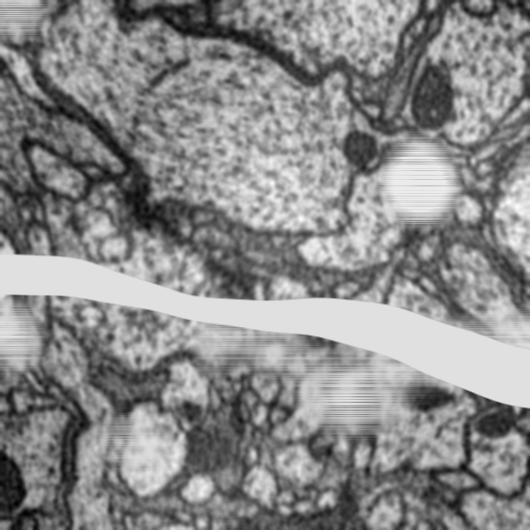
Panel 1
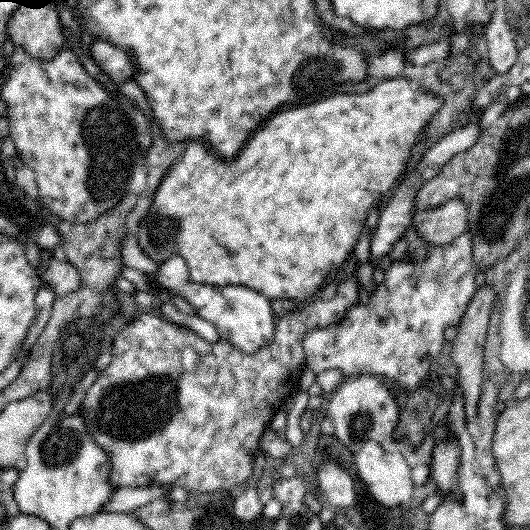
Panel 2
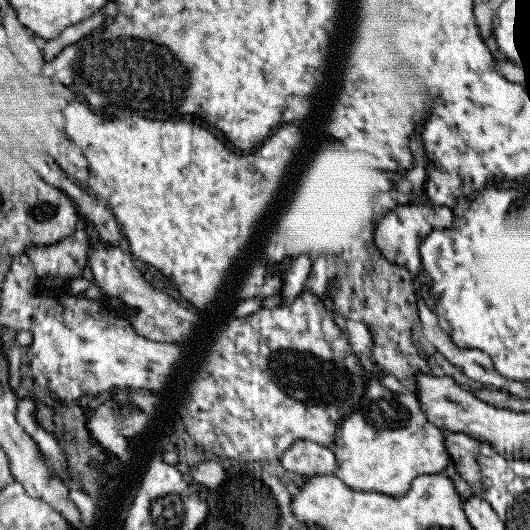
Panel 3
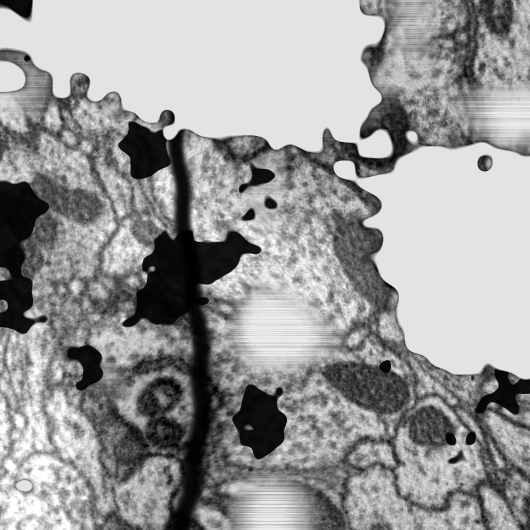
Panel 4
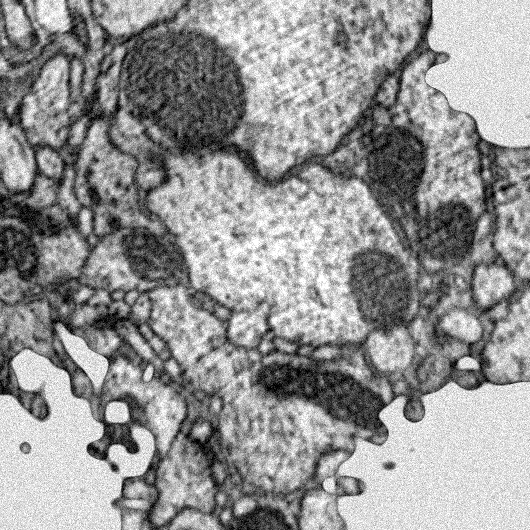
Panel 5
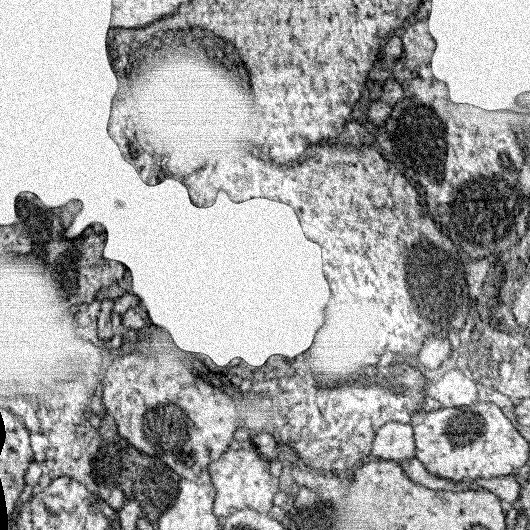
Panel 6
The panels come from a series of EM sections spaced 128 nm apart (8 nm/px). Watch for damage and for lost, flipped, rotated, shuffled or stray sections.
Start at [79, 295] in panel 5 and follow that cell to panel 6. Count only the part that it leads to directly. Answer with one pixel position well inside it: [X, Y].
[85, 325]

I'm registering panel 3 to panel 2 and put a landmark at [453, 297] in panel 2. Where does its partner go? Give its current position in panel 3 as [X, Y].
[17, 313]

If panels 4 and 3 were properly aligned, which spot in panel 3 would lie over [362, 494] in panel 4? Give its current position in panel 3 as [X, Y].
[296, 491]

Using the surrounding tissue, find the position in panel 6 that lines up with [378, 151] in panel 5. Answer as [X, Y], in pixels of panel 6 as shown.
[394, 124]

